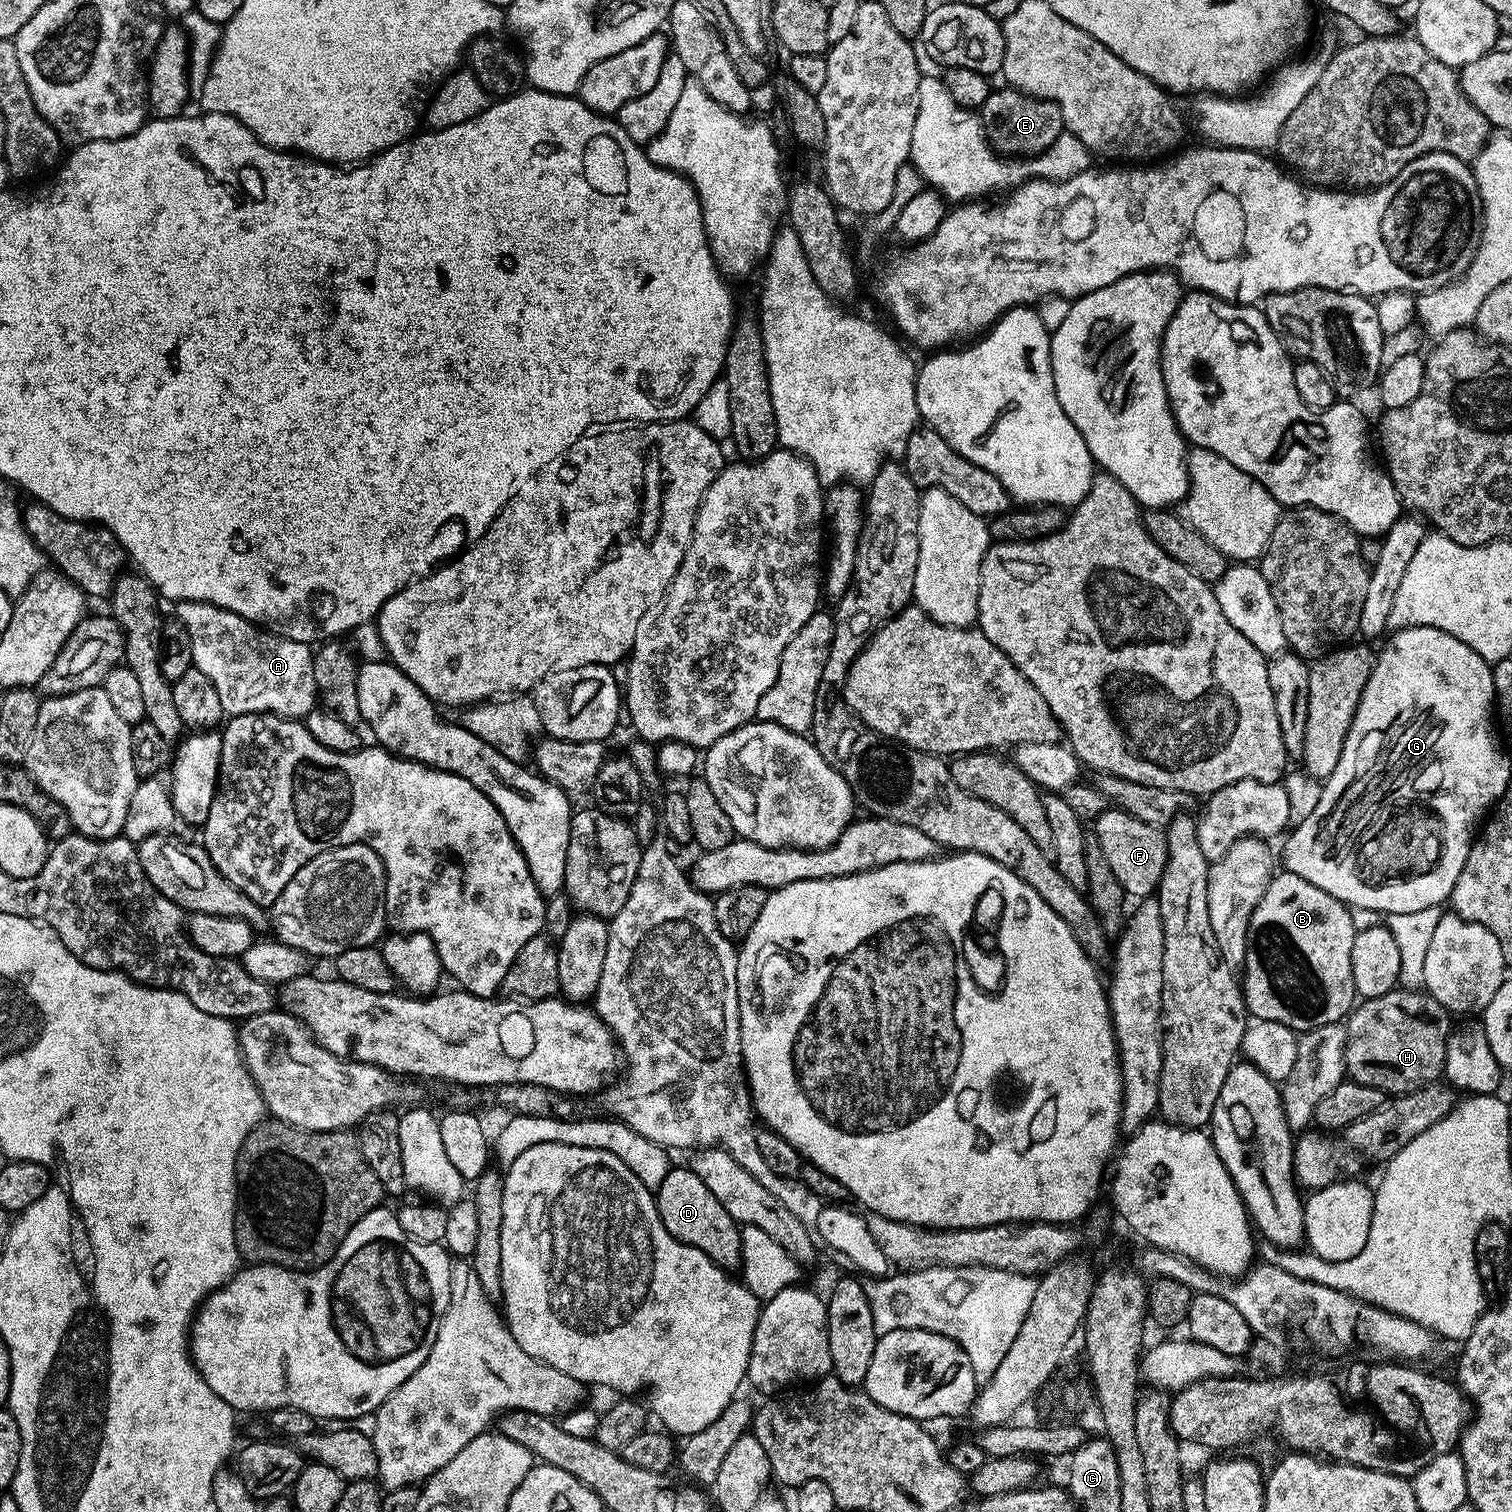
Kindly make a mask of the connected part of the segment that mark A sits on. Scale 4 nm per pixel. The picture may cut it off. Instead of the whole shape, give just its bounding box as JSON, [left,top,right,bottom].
[175,600,317,718]

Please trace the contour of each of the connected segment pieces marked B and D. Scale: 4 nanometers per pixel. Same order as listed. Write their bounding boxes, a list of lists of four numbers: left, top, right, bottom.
[[1242,870,1358,1034],[654,1167,741,1270]]

